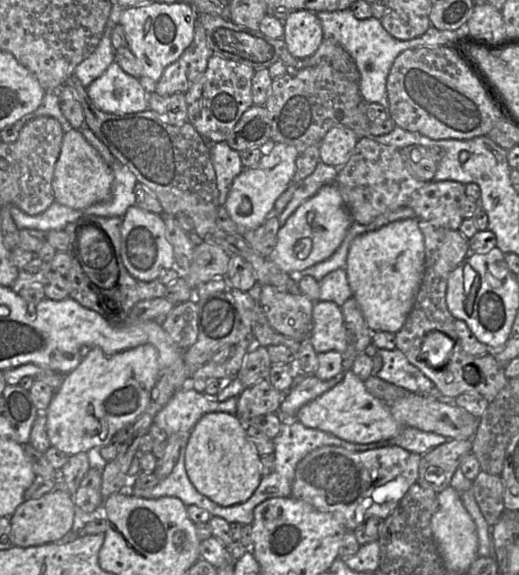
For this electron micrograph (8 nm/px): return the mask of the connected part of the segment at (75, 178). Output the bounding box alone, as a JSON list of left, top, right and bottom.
[52,128,113,209]

